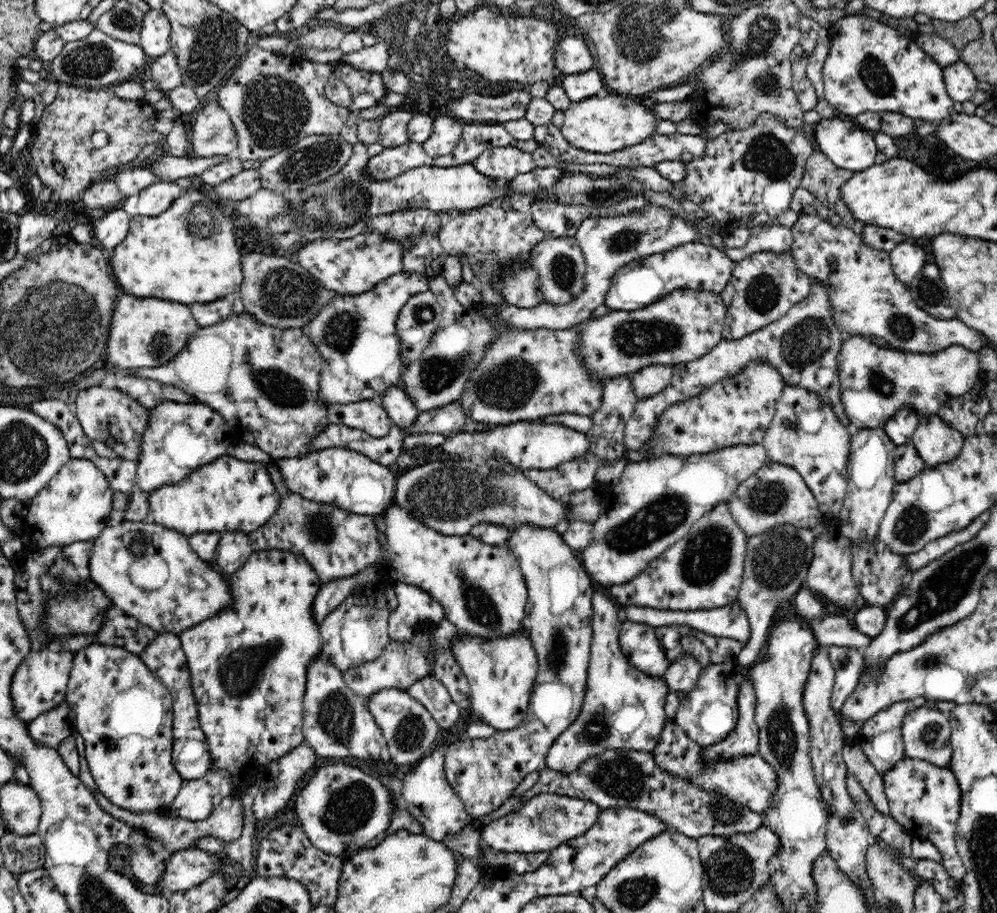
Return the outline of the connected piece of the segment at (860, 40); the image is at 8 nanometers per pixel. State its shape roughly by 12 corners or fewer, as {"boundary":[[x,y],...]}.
{"boundary":[[870,16],[827,31],[824,98],[841,117],[954,113],[943,67]]}

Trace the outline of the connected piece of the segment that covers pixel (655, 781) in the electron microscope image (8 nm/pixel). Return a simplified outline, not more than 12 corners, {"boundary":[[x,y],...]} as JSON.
{"boundary":[[607,750],[574,772],[538,770],[488,824],[550,793],[660,819],[693,839],[754,832],[760,813]]}

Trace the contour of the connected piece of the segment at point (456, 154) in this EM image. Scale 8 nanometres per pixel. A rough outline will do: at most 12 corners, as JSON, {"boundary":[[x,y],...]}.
{"boundary":[[463,122],[456,148],[430,160],[448,168],[468,164],[485,150],[514,143],[501,123]]}

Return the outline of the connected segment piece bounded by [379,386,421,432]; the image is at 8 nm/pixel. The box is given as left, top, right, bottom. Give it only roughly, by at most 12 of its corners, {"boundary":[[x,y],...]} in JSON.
{"boundary":[[401,386],[385,390],[379,401],[389,420],[405,432],[421,410]]}

